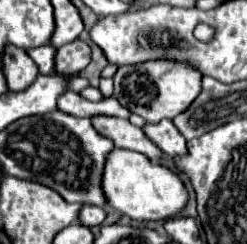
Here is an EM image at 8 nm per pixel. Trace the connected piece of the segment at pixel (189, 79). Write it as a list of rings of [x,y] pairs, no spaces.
[[[148,60],[134,66],[120,66],[114,74],[114,98],[130,112],[142,116],[148,124],[158,124],[162,118],[174,118],[186,110],[202,90],[202,74],[190,62],[178,60]]]

